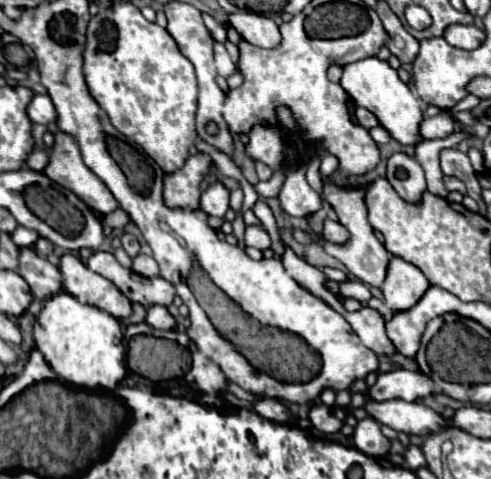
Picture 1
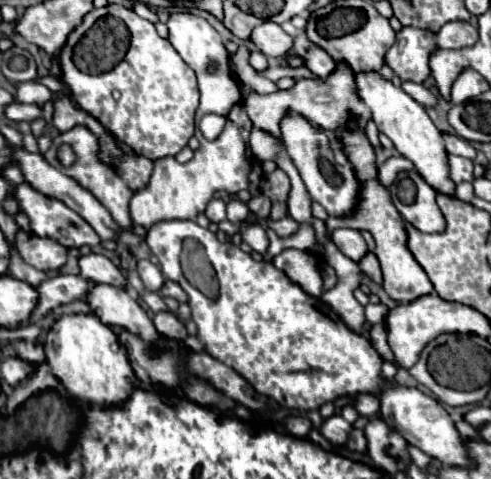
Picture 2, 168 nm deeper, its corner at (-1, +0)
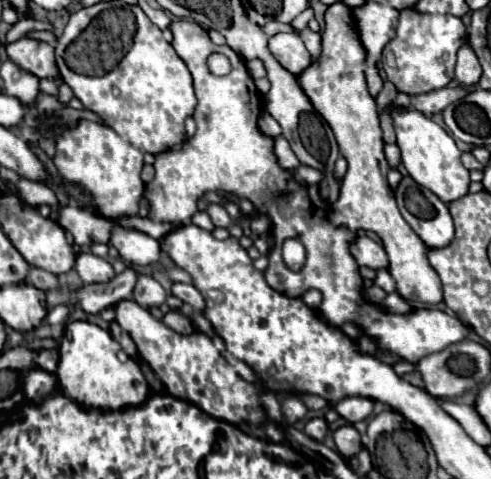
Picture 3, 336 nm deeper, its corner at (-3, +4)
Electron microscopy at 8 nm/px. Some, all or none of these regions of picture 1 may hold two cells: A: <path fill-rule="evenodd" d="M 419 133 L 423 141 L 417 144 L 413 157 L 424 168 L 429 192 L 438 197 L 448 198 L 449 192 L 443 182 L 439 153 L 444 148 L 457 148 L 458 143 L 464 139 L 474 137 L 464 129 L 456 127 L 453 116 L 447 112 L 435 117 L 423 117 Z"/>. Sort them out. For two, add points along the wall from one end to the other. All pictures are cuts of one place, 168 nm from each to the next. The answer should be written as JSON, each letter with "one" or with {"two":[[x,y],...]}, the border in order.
{"A":{"two":[[455,126],[454,130],[445,136],[423,140]]}}

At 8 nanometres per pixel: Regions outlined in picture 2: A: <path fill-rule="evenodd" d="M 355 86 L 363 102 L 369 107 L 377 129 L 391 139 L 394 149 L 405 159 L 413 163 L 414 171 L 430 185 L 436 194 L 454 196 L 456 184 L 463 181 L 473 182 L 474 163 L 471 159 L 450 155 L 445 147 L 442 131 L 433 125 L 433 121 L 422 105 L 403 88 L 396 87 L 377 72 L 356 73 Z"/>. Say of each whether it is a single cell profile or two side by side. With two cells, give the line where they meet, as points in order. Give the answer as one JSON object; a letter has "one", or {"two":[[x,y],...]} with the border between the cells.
{"A":{"two":[[449,153],[447,155],[449,178],[455,184]]}}

